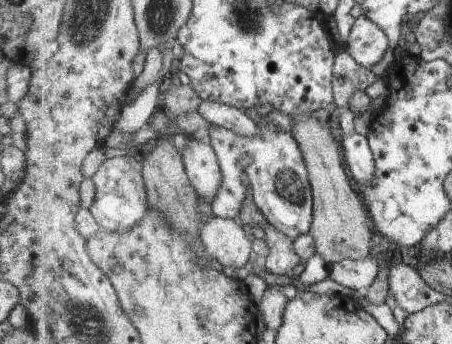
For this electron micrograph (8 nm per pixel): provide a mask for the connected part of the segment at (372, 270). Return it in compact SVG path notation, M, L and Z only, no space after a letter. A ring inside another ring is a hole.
M374 258L348 259L330 266L330 278L351 290L363 293L380 274Z

